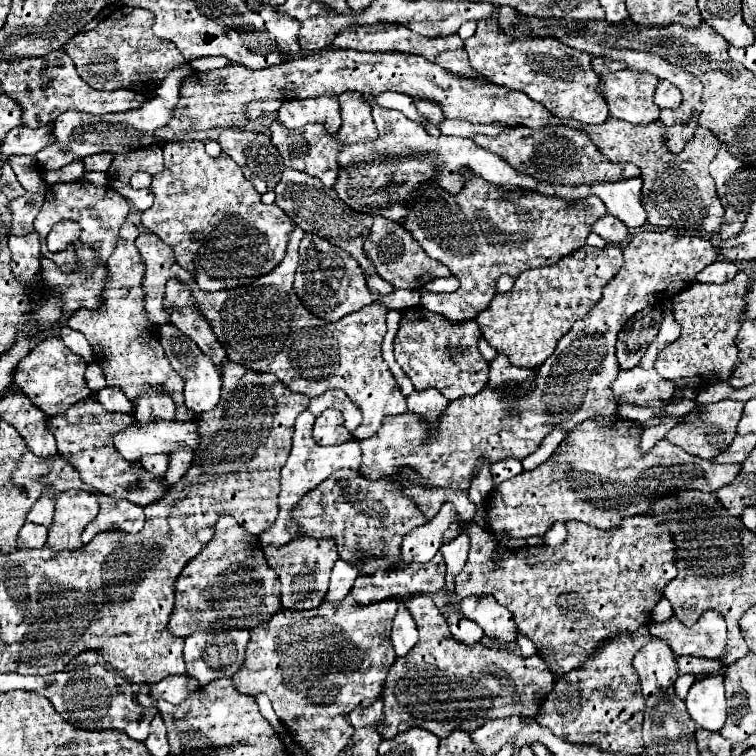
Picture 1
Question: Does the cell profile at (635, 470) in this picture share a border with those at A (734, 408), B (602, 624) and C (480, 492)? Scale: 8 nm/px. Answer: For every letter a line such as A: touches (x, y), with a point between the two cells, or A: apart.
A: touches (684, 449)
B: touches (604, 528)
C: touches (489, 494)

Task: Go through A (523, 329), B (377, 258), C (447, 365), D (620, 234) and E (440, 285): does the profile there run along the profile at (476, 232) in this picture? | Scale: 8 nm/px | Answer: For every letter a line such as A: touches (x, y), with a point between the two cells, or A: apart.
A: touches (551, 264)
B: touches (424, 249)
C: touches (444, 316)
D: touches (597, 220)
E: touches (445, 293)

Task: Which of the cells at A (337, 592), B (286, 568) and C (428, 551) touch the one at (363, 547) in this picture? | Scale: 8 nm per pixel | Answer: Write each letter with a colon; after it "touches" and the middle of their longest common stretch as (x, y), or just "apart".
A: touches (352, 564)
B: touches (325, 539)
C: touches (404, 536)

